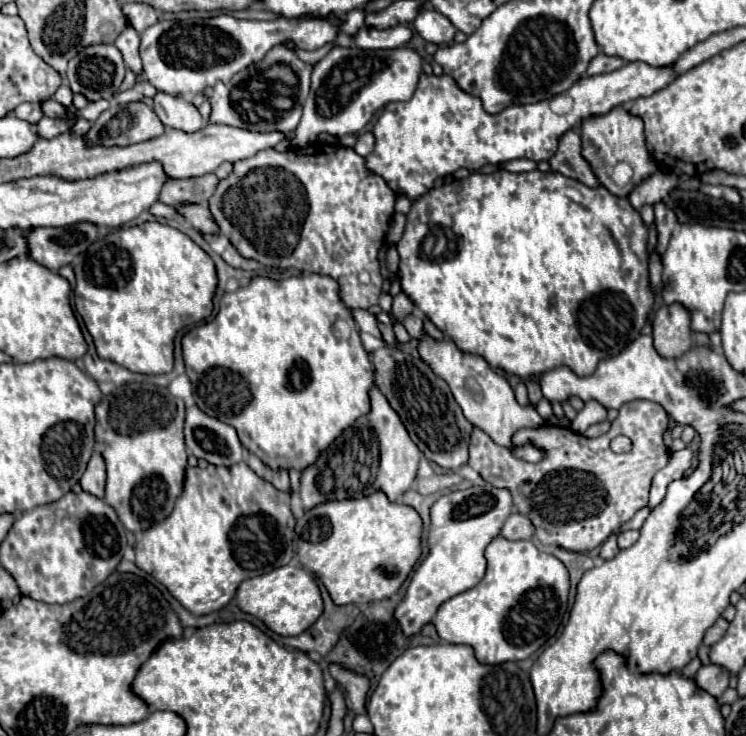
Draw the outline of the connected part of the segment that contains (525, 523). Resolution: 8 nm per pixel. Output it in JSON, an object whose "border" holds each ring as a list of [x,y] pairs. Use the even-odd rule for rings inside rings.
{"border":[[[513,513],[501,529],[501,535],[505,539],[531,539],[533,533],[535,533],[533,523],[529,521],[529,517],[525,517],[521,513]]]}

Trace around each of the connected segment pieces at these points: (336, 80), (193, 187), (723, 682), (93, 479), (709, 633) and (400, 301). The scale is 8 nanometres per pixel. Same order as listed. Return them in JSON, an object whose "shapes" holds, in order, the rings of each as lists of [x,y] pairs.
{"shapes":[[[[333,47],[329,55],[313,65],[311,91],[303,105],[303,117],[291,143],[295,147],[305,147],[311,145],[321,133],[343,137],[361,131],[377,109],[391,101],[407,101],[413,95],[421,63],[421,55],[407,47],[379,51]]],[[[213,173],[205,177],[193,177],[189,181],[173,181],[169,179],[159,195],[159,201],[165,205],[181,207],[191,203],[205,203],[215,193],[217,177]]],[[[705,665],[697,671],[695,683],[705,693],[719,697],[729,687],[729,673],[725,673],[725,669],[721,669],[717,665]]],[[[95,451],[93,457],[89,459],[87,471],[83,473],[79,483],[81,483],[83,491],[87,491],[99,499],[103,497],[103,493],[105,493],[105,465],[103,465],[103,457],[99,451]]],[[[719,617],[707,631],[705,631],[705,637],[703,637],[703,643],[705,645],[713,645],[713,643],[717,643],[723,635],[725,635],[725,631],[727,631],[727,627],[729,627],[729,623],[723,619],[723,617]]],[[[399,293],[395,299],[393,299],[393,307],[391,307],[391,317],[397,321],[397,323],[403,323],[407,315],[411,315],[415,311],[415,305],[409,301],[409,297],[405,297],[405,293]]]]}

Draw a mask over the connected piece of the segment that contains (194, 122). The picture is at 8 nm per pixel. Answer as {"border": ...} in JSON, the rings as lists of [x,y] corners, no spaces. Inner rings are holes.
{"border":[[[157,93],[153,101],[155,113],[165,127],[181,129],[185,133],[197,133],[199,129],[203,129],[203,117],[191,105],[191,101],[167,93]]]}

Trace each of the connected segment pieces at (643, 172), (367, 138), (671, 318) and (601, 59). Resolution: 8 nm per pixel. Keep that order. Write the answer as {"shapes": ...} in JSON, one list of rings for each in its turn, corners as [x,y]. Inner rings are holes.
{"shapes":[[[[617,107],[617,109],[611,109],[607,115],[601,115],[601,117],[591,117],[591,119],[585,119],[579,127],[579,133],[581,133],[581,141],[583,141],[583,153],[585,153],[585,159],[589,161],[593,173],[597,175],[597,179],[601,181],[601,185],[613,193],[615,197],[629,197],[629,193],[641,183],[645,181],[647,177],[651,177],[655,171],[657,171],[657,165],[655,161],[651,159],[649,151],[647,151],[647,145],[645,145],[645,133],[643,133],[643,121],[639,117],[633,117],[629,115],[623,107]],[[617,163],[629,163],[633,167],[633,177],[631,181],[625,185],[625,187],[619,187],[613,179],[611,179],[611,173],[613,173],[613,167]]],[[[361,133],[361,135],[357,137],[357,143],[353,145],[353,151],[355,151],[357,155],[361,155],[361,157],[369,155],[369,153],[373,151],[373,133]]],[[[661,305],[653,319],[653,347],[661,357],[681,357],[693,347],[689,313],[681,305]]],[[[599,53],[591,63],[589,63],[589,69],[587,69],[587,75],[601,75],[601,73],[611,73],[611,71],[617,71],[619,67],[623,67],[625,61],[621,61],[619,57],[605,57],[603,53]]]]}

